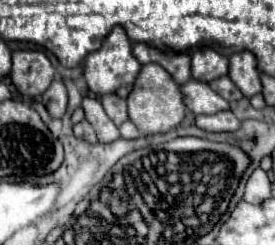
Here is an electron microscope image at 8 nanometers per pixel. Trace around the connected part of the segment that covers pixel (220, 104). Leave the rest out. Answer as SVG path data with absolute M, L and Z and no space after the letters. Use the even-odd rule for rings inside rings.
M189 80L187 84L181 86L185 94L185 104L193 114L215 114L221 110L229 110L229 102L221 98L207 82L199 80Z

